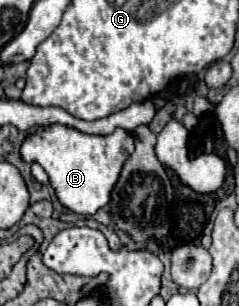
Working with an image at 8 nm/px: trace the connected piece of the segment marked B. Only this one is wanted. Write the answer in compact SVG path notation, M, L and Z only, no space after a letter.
M59 124L45 126L21 148L23 158L27 158L29 162L39 162L43 166L57 194L57 200L65 208L81 216L93 216L99 208L109 204L113 186L131 152L133 136L125 130L115 130L107 136L89 136Z

